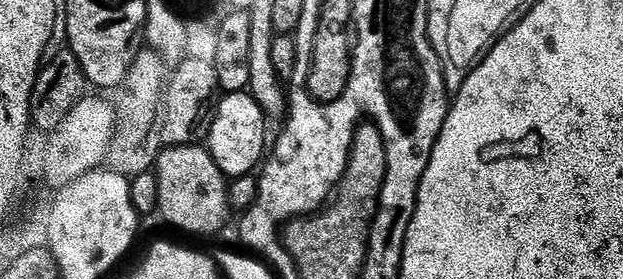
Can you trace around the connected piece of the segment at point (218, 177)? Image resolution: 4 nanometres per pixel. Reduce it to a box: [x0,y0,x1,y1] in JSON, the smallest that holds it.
[154,144,229,234]

